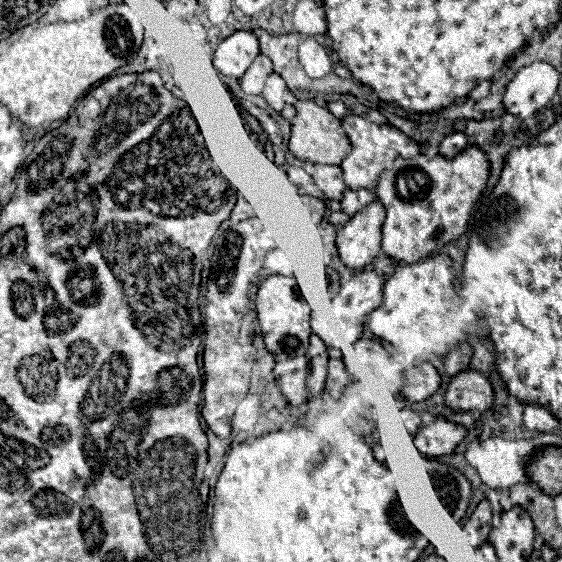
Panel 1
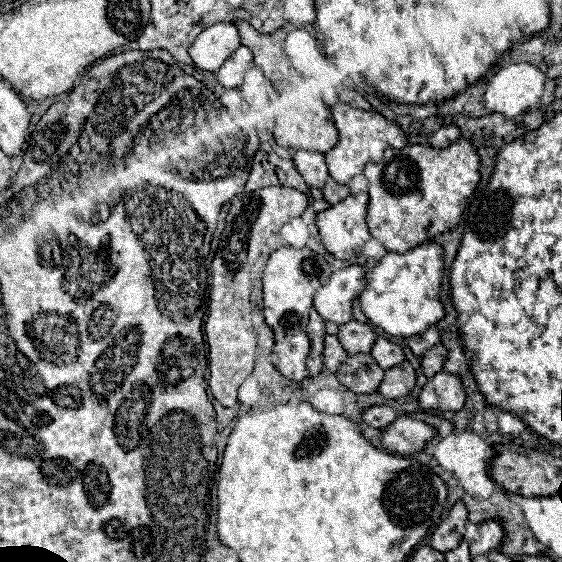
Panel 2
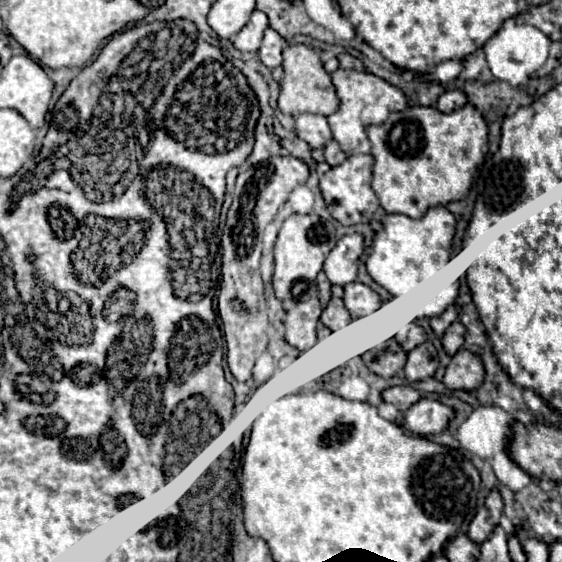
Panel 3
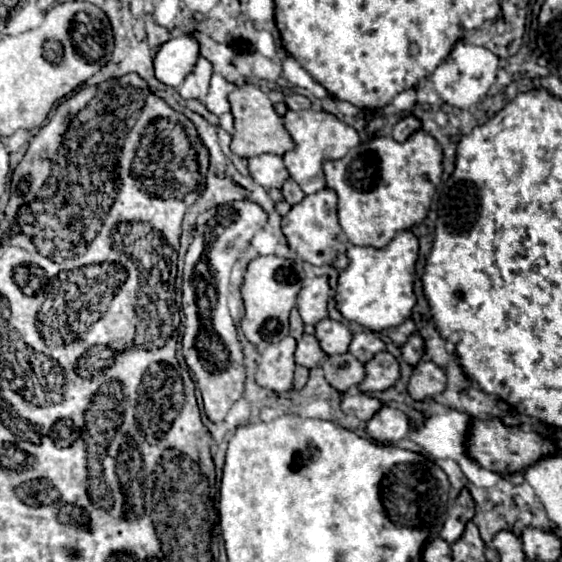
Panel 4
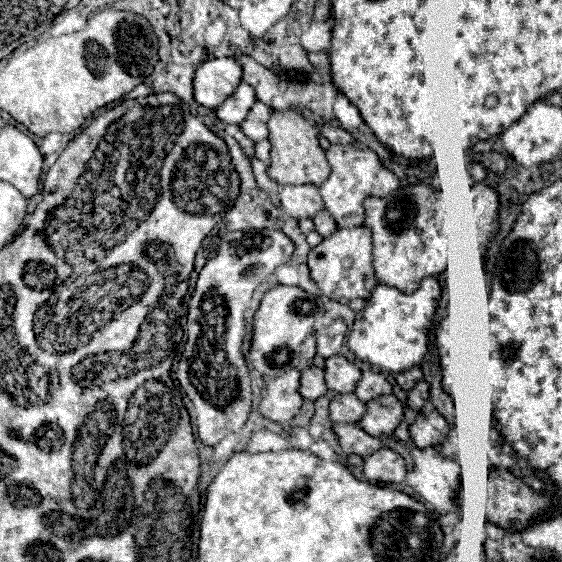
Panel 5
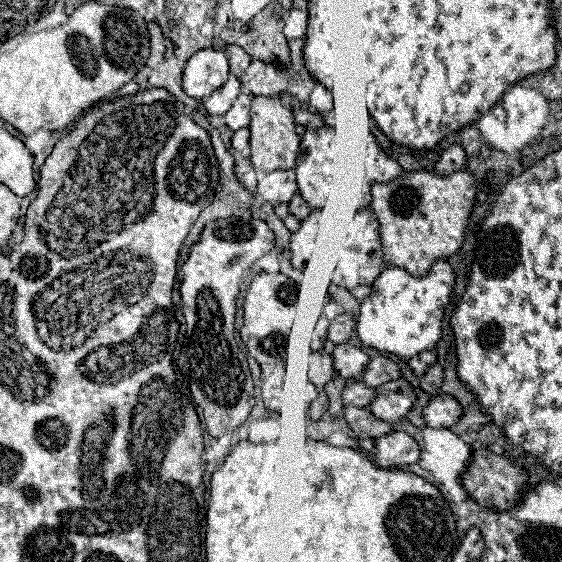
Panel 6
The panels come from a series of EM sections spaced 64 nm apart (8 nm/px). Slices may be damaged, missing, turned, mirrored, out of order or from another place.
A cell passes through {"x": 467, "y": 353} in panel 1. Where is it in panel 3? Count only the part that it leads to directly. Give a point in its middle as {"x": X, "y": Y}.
{"x": 454, "y": 338}

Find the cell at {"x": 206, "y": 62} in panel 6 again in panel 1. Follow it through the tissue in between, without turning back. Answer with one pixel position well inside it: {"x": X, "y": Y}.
{"x": 235, "y": 56}

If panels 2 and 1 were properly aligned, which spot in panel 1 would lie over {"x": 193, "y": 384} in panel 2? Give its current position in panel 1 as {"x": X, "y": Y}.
{"x": 183, "y": 416}

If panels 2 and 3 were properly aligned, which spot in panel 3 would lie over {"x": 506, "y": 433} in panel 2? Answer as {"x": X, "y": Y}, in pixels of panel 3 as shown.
{"x": 535, "y": 413}

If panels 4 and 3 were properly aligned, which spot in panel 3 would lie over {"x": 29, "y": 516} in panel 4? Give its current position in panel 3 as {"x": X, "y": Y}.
{"x": 36, "y": 450}

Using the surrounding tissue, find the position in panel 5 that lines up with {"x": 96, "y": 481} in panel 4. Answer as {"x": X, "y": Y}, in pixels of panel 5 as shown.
{"x": 82, "y": 487}

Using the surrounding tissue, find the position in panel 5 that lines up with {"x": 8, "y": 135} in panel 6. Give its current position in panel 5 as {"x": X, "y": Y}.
{"x": 19, "y": 140}

